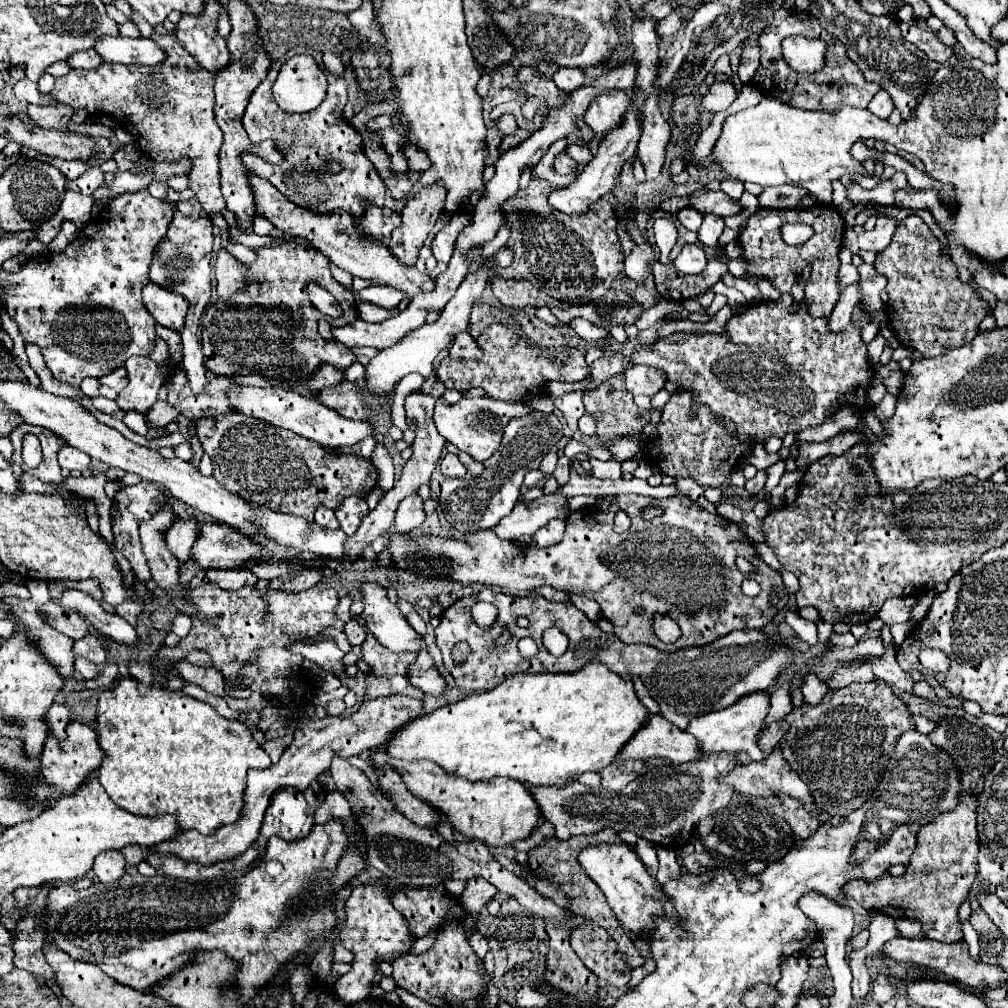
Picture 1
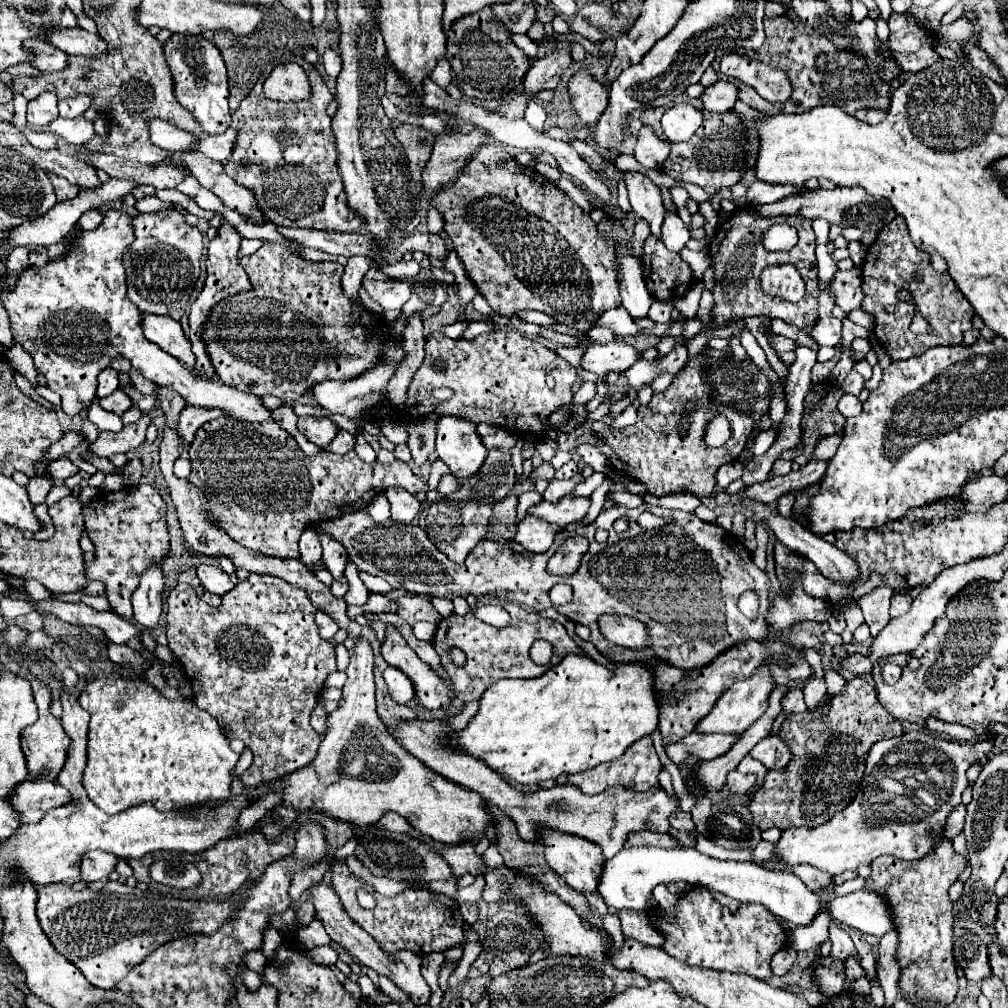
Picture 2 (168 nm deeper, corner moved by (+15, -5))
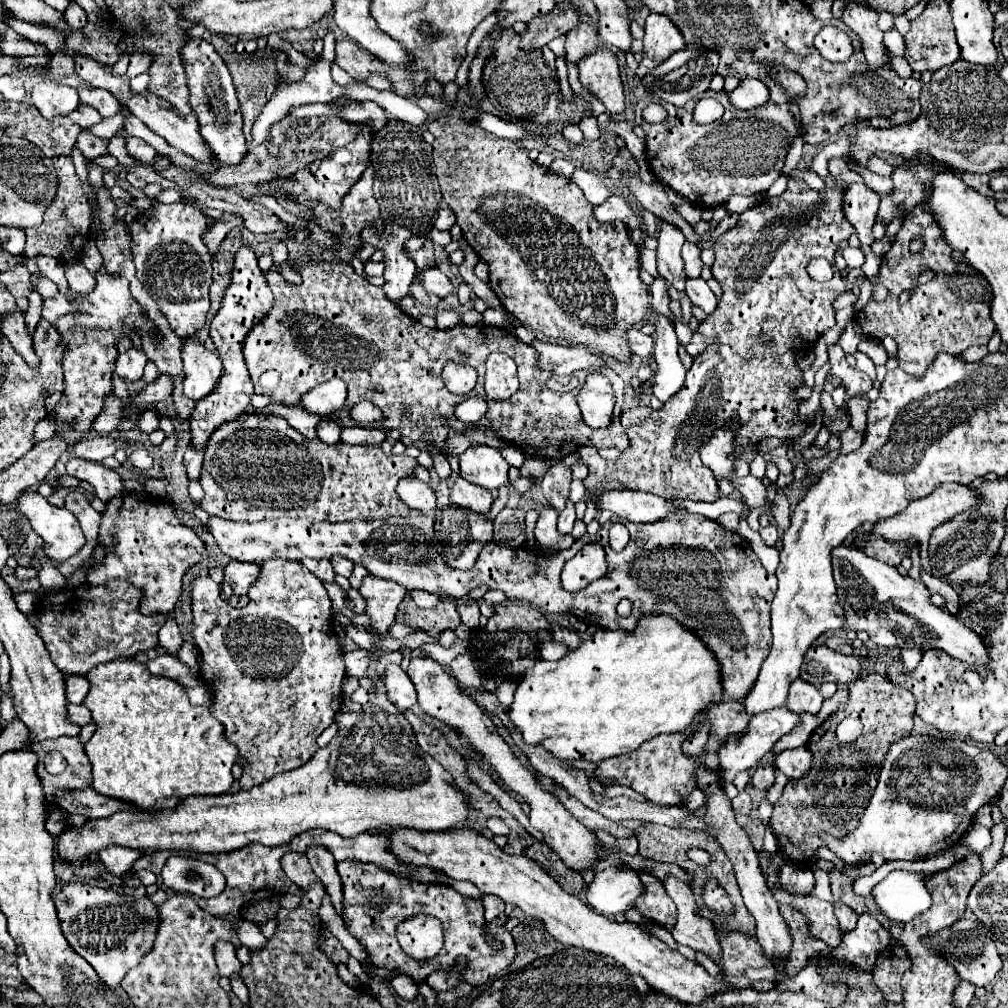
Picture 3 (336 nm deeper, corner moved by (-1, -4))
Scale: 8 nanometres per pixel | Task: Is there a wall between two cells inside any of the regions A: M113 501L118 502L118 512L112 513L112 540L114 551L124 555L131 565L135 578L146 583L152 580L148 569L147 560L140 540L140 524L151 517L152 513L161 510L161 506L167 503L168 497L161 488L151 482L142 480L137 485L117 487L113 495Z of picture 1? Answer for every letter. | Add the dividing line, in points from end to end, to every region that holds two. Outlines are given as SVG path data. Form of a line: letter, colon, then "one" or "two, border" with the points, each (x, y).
A: one

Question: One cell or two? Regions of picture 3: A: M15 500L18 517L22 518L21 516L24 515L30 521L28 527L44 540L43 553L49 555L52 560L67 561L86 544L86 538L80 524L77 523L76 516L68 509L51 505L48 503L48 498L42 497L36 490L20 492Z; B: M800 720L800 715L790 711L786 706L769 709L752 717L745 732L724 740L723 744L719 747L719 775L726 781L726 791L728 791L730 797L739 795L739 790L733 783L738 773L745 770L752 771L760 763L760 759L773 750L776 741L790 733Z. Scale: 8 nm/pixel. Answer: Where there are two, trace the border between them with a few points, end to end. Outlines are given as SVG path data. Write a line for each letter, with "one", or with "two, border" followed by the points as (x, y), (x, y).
A: one
B: one

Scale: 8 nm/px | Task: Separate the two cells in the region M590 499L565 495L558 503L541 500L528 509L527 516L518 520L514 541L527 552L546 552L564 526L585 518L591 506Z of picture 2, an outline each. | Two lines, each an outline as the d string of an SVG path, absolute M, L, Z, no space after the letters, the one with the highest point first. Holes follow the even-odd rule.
M574 495L563 496L558 503L550 503L541 500L528 509L528 514L536 515L538 518L547 519L548 522L556 523L562 528L568 524L580 522L588 514L591 498L583 498Z
M527 514L518 520L514 541L521 545L522 550L539 554L550 549L560 531L556 523Z

